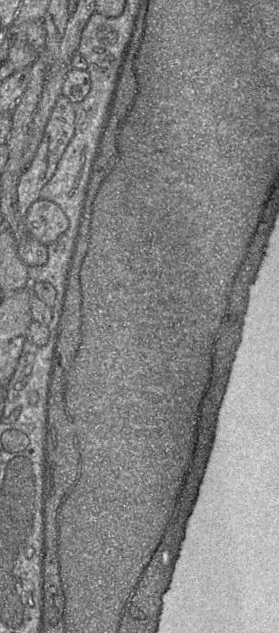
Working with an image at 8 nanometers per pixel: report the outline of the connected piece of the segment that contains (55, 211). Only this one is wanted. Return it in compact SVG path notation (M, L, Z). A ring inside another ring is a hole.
M39 198L29 207L25 225L34 239L48 246L67 230L69 220L57 204Z

